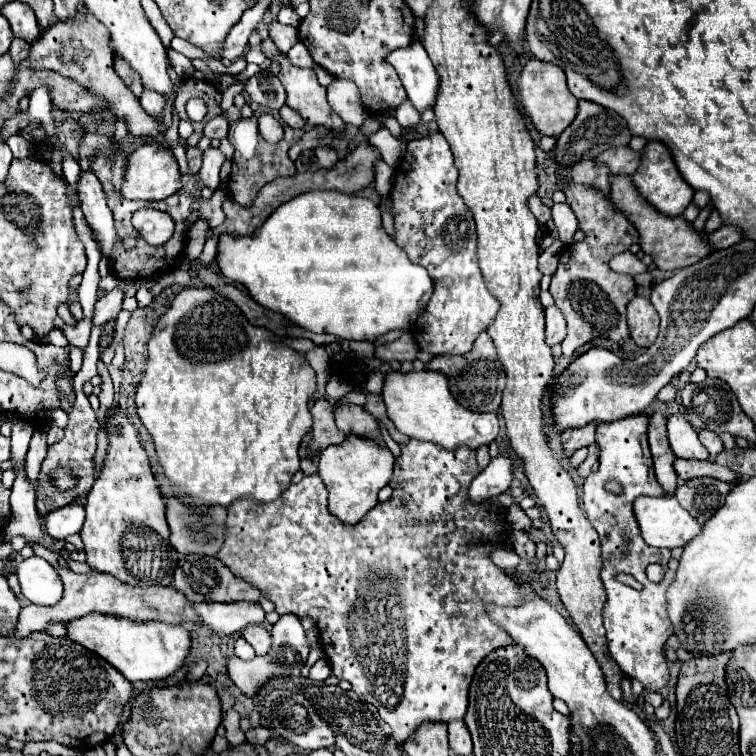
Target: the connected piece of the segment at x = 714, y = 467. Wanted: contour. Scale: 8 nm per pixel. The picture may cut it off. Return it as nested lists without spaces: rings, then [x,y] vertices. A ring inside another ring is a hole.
[[[677,458],[673,462],[673,468],[675,468],[675,472],[681,480],[709,476],[709,478],[717,478],[717,480],[723,480],[723,482],[733,482],[737,478],[737,474],[731,472],[729,468],[723,468],[723,466],[719,466],[715,462],[709,462],[709,460],[683,460],[683,458]]]

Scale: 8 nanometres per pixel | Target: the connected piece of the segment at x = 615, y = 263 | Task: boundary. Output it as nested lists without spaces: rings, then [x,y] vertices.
[[[623,252],[623,254],[613,256],[611,262],[609,262],[609,266],[615,272],[623,272],[623,274],[631,274],[631,276],[641,274],[641,272],[647,270],[647,266],[635,254],[631,254],[631,252]]]

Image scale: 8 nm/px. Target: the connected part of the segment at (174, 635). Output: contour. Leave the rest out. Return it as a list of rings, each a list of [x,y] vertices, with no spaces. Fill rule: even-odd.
[[[91,612],[87,616],[67,622],[67,638],[99,654],[111,666],[115,666],[129,682],[157,682],[171,676],[183,666],[191,648],[189,632],[183,626],[171,626],[165,622],[135,622],[121,616]]]

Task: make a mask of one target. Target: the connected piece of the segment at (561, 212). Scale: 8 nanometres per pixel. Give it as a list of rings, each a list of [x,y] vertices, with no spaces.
[[[553,204],[553,222],[557,228],[557,236],[563,244],[571,244],[573,242],[573,234],[579,228],[577,216],[573,214],[573,210],[567,204]]]

